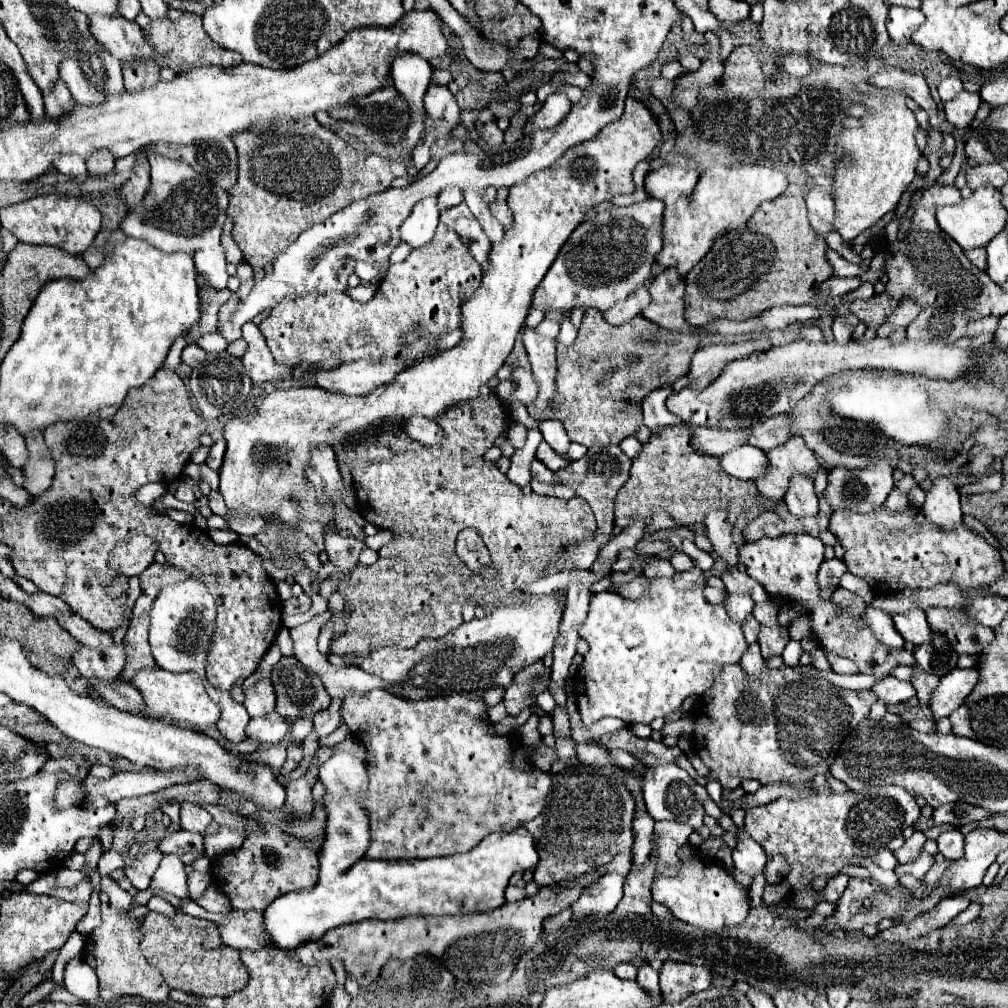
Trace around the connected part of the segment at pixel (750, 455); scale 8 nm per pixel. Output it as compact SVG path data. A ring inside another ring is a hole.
M750 445L736 447L734 451L718 457L718 459L720 459L722 471L726 471L728 475L738 477L738 479L756 479L766 471L766 465L768 465L766 453L760 451L758 447L750 447Z

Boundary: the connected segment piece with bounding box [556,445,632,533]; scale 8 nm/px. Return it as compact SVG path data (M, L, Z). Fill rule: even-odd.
M608 445L608 447L588 449L588 453L582 459L568 463L568 467L558 471L556 475L560 477L562 483L574 487L578 497L582 497L590 503L594 517L596 517L596 523L598 523L598 531L610 533L614 527L614 499L616 499L620 487L630 477L630 467L632 467L632 461L628 459L628 455L620 447Z

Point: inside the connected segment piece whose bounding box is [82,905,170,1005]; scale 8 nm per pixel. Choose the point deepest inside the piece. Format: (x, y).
(113, 950)

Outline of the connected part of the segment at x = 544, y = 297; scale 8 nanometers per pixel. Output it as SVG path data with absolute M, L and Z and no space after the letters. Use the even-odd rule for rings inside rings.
M648 197L642 203L634 203L628 207L610 207L606 211L600 211L594 219L584 221L576 227L576 231L570 235L570 239L564 243L562 251L558 253L556 261L552 263L550 271L538 285L532 305L542 307L546 311L558 309L558 311L572 311L574 307L596 307L598 311L610 309L616 301L628 297L632 291L644 285L644 281L650 277L650 267L654 263L654 257L662 249L664 237L662 237L662 213L664 203Z

